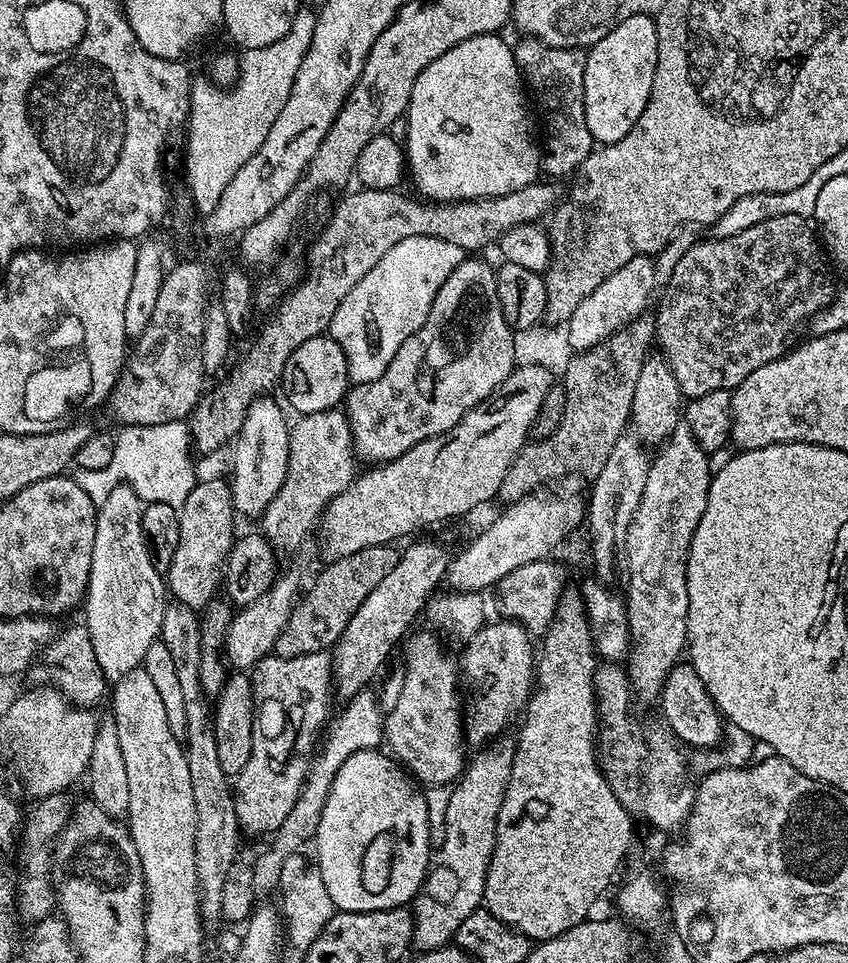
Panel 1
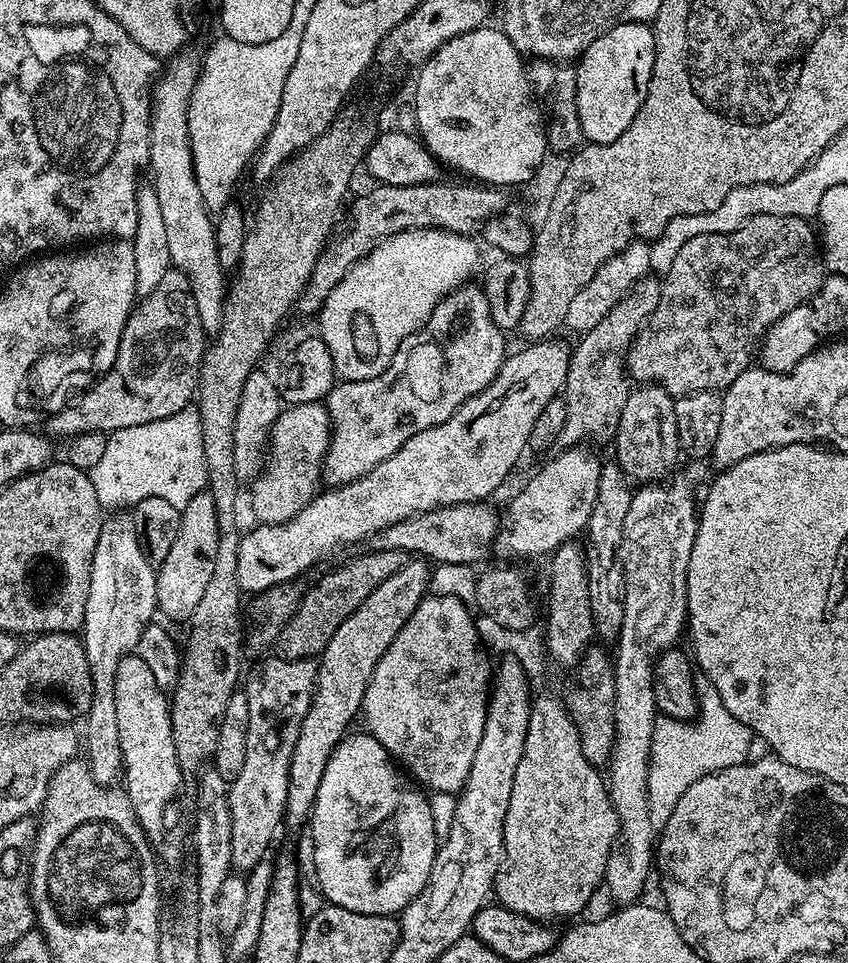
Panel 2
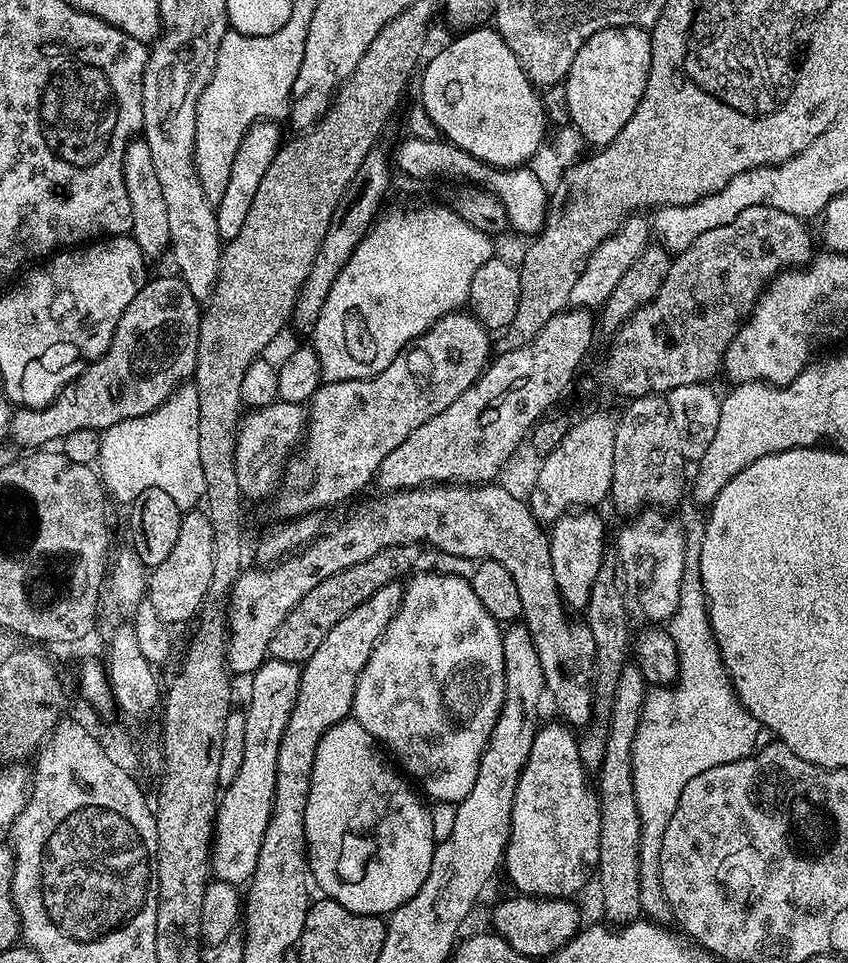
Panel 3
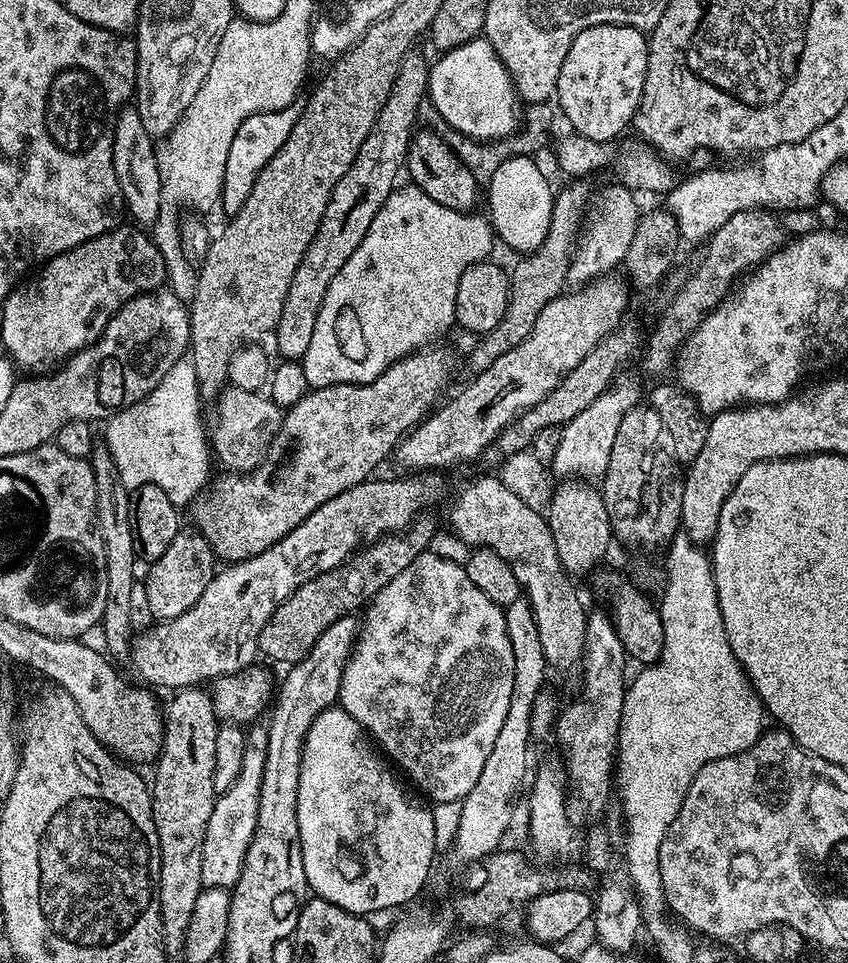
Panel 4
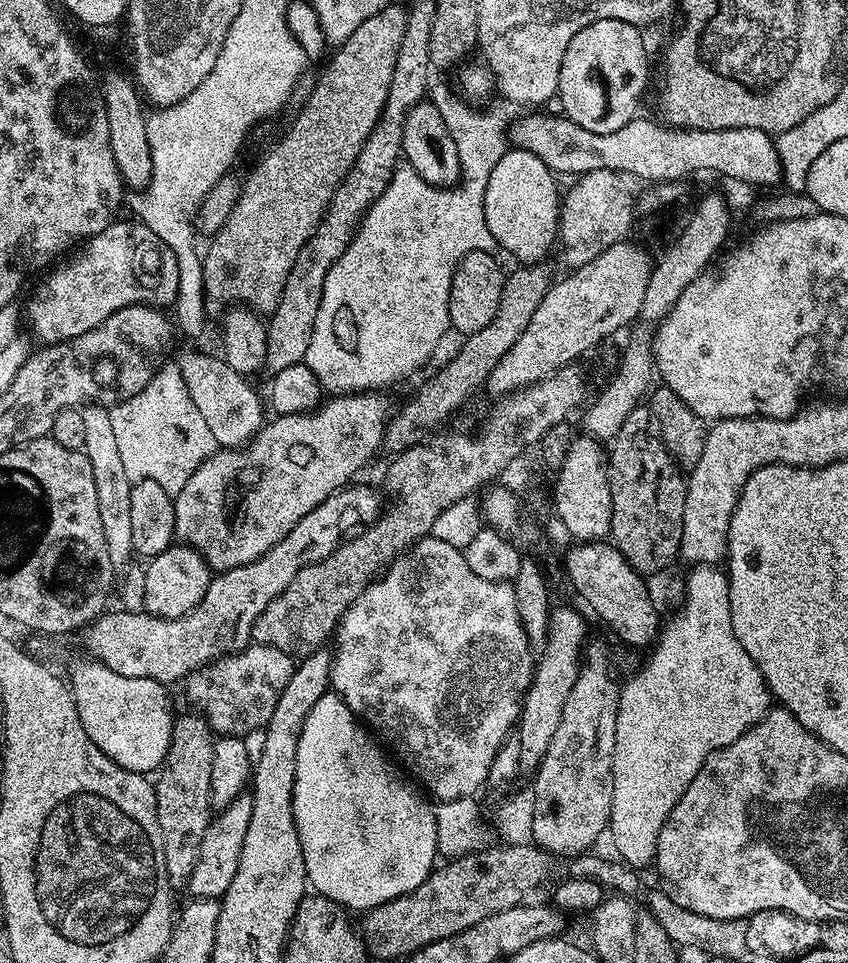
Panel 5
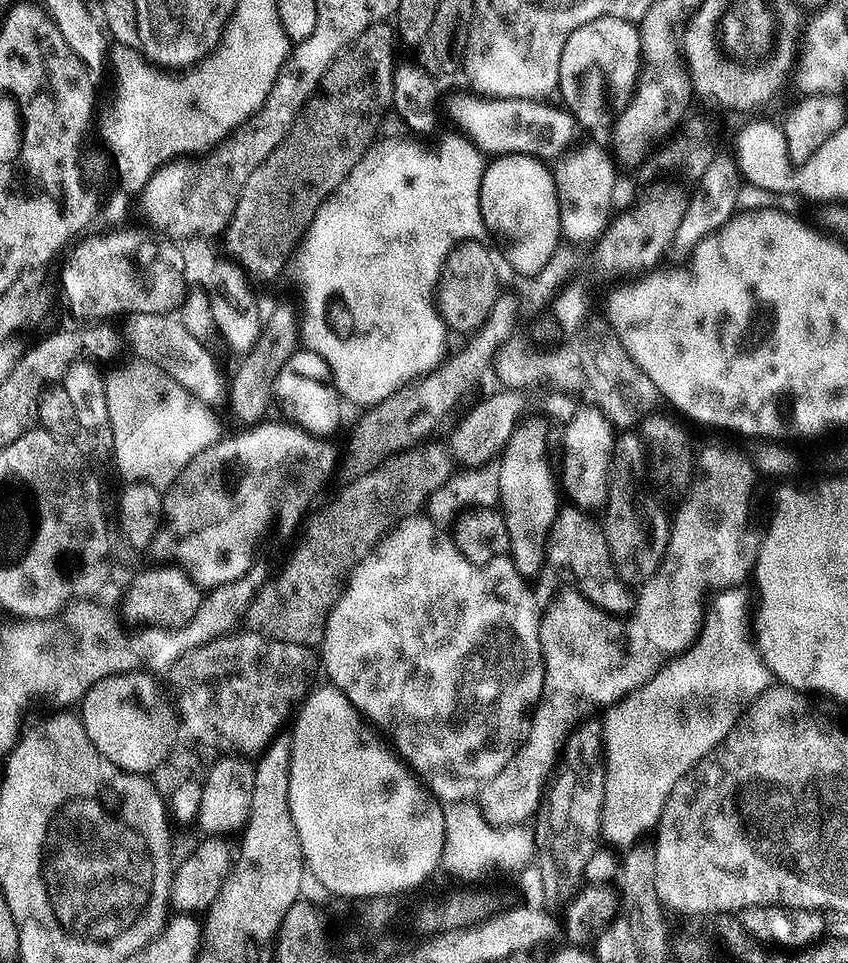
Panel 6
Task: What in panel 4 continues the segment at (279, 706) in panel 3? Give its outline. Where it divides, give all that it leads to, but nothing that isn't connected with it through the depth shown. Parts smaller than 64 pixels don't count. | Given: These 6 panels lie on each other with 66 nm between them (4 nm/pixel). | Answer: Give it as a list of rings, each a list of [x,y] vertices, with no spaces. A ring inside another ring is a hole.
[[[257,722],[247,729],[246,754],[242,754],[242,770],[238,770],[238,778],[234,778],[234,786],[217,795],[214,810],[210,810],[210,822],[206,822],[206,842],[202,842],[202,882],[205,888],[230,890],[242,874],[246,852],[250,850],[250,842],[258,826],[258,798],[262,794],[262,770],[266,766],[267,742],[268,729],[263,723]]]

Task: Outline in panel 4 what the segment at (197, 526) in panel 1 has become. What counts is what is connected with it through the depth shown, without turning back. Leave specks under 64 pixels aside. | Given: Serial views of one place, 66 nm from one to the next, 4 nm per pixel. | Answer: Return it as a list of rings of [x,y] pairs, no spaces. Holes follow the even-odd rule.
[[[182,530],[166,546],[166,554],[162,558],[151,561],[148,577],[142,580],[142,585],[146,592],[146,601],[150,604],[150,610],[153,611],[155,619],[163,622],[173,620],[186,610],[190,610],[202,598],[202,590],[211,582],[214,575],[214,569],[218,561],[212,555],[212,548],[206,542],[206,538],[199,530]]]

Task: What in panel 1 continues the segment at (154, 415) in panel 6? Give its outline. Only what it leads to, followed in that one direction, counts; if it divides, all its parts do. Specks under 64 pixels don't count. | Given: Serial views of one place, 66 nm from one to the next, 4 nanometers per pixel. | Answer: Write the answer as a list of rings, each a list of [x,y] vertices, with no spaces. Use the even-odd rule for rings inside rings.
[[[175,420],[158,426],[124,426],[119,431],[115,433],[114,458],[110,458],[110,466],[83,473],[79,477],[82,490],[86,490],[86,494],[99,506],[115,487],[127,484],[144,502],[166,502],[166,506],[180,509],[198,482],[196,468],[192,465],[194,449],[189,425]]]

